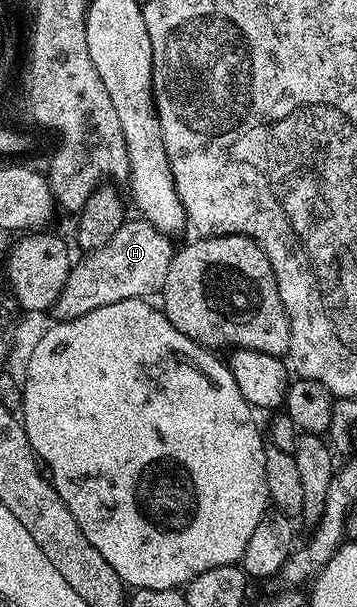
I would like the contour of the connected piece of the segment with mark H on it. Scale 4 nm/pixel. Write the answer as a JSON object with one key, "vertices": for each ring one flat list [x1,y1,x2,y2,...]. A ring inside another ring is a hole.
{"vertices":[[141,219,123,220,120,231,116,231,116,235,104,247,87,252,82,262,75,264,70,270,68,279,64,283,64,291,60,291,60,299,56,299,52,310,53,316,56,315,57,320,71,321,73,317,80,317,82,314,92,311,96,307,104,307,108,303,120,303,124,299,132,299,140,297,150,299,161,294,164,287,164,279,167,278,169,264,175,255,176,245,173,244,171,238,160,232,152,223]]}

